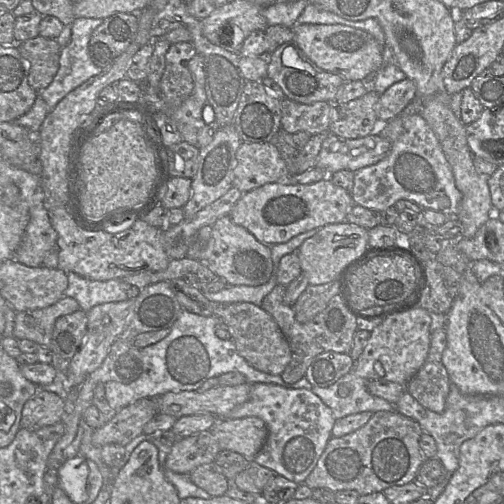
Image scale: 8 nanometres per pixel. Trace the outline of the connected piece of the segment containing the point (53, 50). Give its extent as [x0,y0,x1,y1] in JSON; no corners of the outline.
[17,36,62,92]

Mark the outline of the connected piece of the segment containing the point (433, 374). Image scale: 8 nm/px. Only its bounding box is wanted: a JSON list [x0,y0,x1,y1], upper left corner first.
[406,362,451,410]

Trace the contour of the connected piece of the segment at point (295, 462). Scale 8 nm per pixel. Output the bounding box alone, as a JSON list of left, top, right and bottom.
[225,383,335,483]

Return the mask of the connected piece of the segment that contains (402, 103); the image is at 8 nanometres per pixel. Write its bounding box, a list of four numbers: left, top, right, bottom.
[377,78,417,126]

